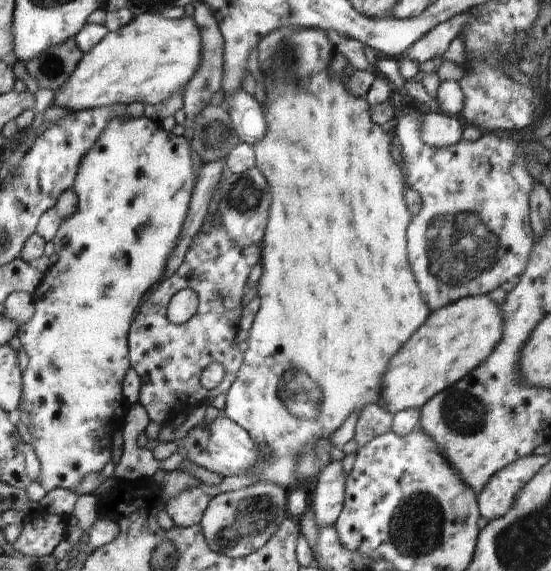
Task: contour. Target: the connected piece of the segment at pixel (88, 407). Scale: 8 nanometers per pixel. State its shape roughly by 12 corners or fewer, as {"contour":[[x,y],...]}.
{"contour":[[118,116],[17,328],[46,492],[110,461],[196,174]]}

